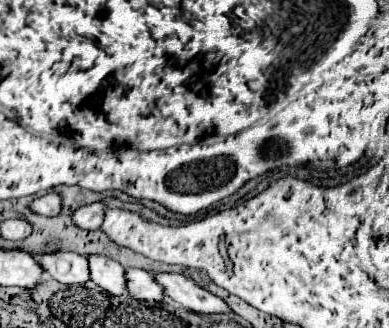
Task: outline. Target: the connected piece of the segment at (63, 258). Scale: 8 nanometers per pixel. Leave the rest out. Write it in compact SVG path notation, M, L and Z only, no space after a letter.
M42 252L34 258L60 284L84 284L90 278L88 260L76 252Z

